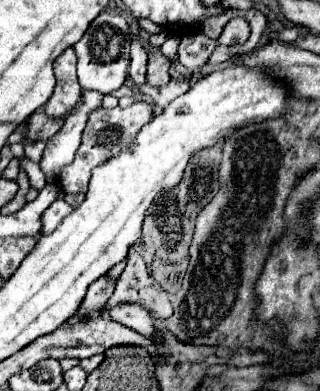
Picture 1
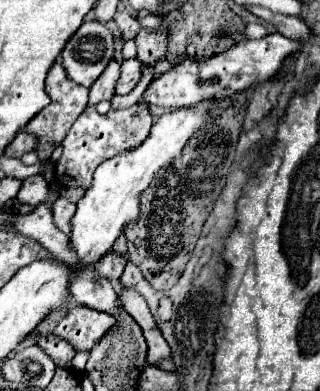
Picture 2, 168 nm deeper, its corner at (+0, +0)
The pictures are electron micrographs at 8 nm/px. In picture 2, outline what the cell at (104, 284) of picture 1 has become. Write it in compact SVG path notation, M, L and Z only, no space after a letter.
M110 250L108 256L102 256L102 258L98 260L96 272L98 272L100 276L110 278L110 280L118 280L118 278L122 276L122 272L124 272L124 266L126 266L126 258L120 256L120 254L116 254L114 250Z

